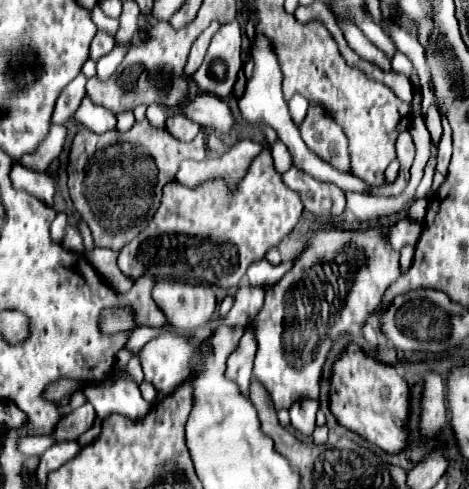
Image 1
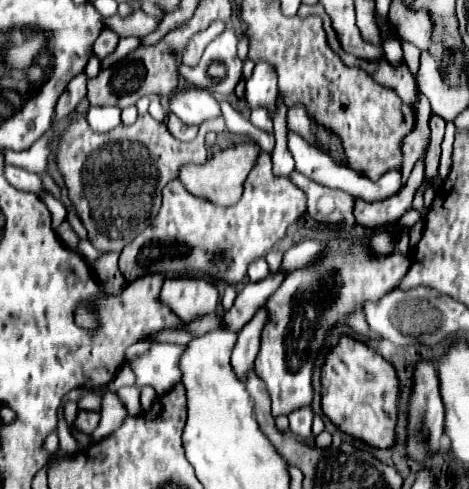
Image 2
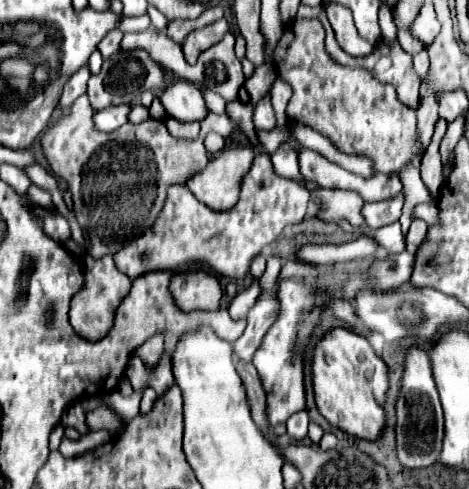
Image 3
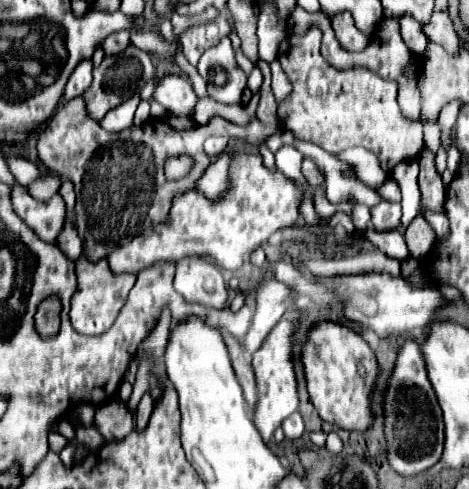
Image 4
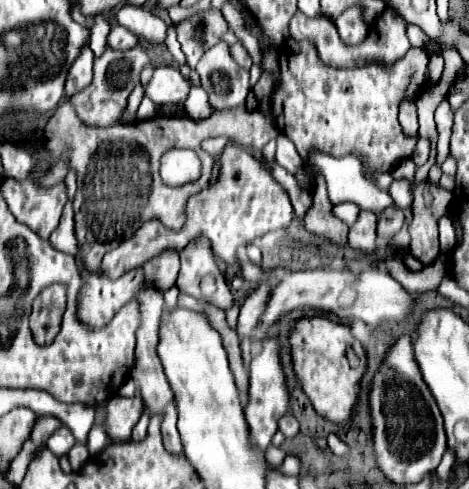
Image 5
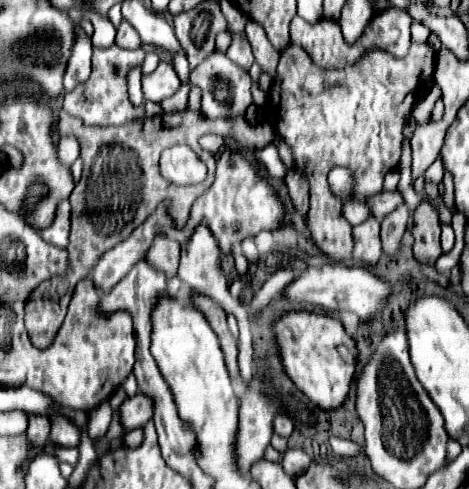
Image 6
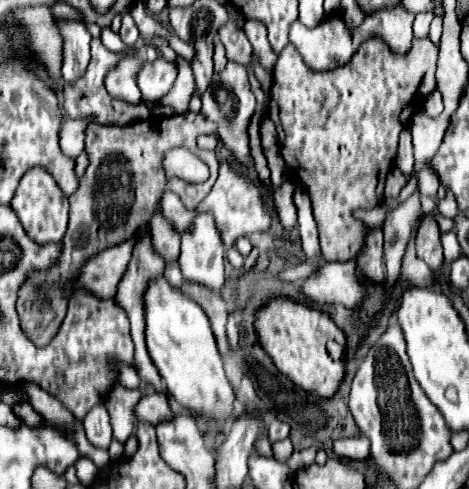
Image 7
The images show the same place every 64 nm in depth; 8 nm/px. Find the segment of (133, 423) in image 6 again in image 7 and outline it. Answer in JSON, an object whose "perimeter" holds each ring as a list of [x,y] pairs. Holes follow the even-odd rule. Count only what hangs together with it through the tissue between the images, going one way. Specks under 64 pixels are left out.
{"perimeter":[[[146,390],[142,400],[136,406],[136,420],[144,420],[150,424],[160,424],[160,420],[170,420],[172,418],[172,408],[168,404],[168,396],[164,392],[156,390]]]}

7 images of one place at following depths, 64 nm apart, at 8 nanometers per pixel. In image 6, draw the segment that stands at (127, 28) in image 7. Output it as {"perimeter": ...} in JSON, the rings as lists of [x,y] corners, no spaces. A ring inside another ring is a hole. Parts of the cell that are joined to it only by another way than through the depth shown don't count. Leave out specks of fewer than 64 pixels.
{"perimeter":[[[122,20],[122,24],[118,26],[116,46],[120,46],[120,48],[128,48],[128,50],[136,50],[136,48],[140,48],[140,36],[138,36],[138,32],[134,30],[134,26],[128,24],[126,20]]]}

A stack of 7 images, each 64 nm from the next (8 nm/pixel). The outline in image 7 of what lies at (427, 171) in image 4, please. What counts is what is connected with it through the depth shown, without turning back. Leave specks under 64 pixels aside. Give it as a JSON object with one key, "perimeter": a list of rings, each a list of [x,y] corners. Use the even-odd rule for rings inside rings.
{"perimeter":[[[424,218],[420,222],[418,234],[416,234],[416,254],[420,260],[424,260],[430,270],[440,270],[444,264],[444,256],[442,256],[442,244],[440,244],[440,232],[438,232],[438,224],[432,218]]]}

